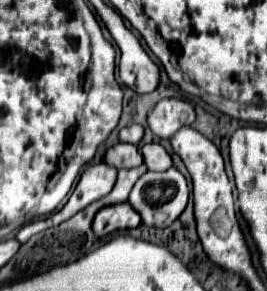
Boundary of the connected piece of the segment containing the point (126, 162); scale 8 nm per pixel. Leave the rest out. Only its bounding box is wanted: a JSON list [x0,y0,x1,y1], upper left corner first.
[104,142,144,170]

